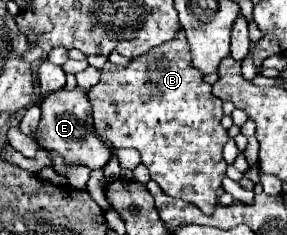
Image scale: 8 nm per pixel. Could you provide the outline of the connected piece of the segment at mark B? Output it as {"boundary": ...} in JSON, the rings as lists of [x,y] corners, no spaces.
{"boundary":[[[180,28],[176,38],[160,48],[138,56],[122,68],[106,62],[102,78],[90,88],[92,116],[96,132],[110,140],[114,148],[136,148],[152,180],[172,198],[196,204],[204,214],[212,214],[218,202],[216,190],[226,174],[222,148],[228,134],[222,128],[222,100],[212,94],[212,86],[188,64],[188,42]]]}

